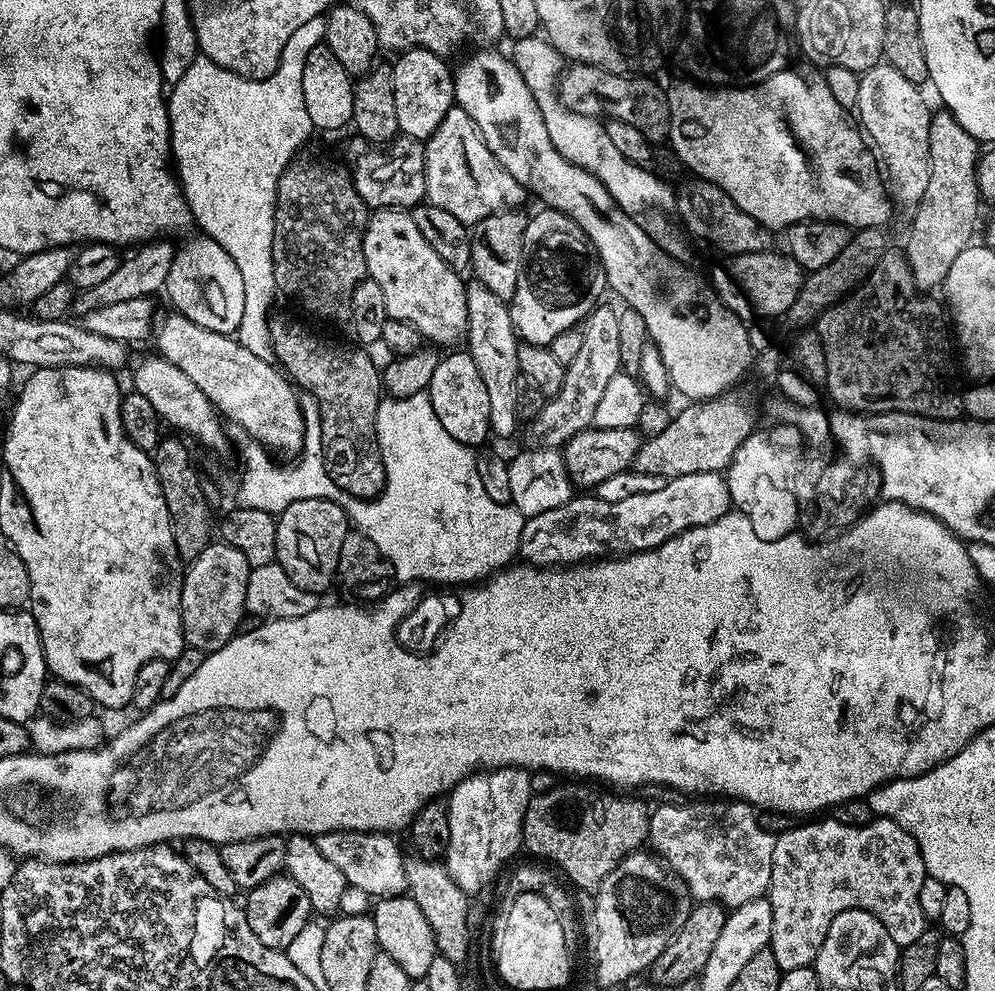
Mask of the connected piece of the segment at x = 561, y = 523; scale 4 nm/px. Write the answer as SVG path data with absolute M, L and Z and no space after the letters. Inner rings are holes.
M719 472L679 476L668 480L666 486L662 486L662 490L653 490L651 494L634 494L631 498L625 498L623 502L602 502L602 498L595 494L576 494L562 506L546 510L546 514L525 519L518 556L523 563L538 568L551 568L583 564L601 558L615 558L629 552L645 552L686 530L706 526L722 518L732 507L730 490L725 477Z

